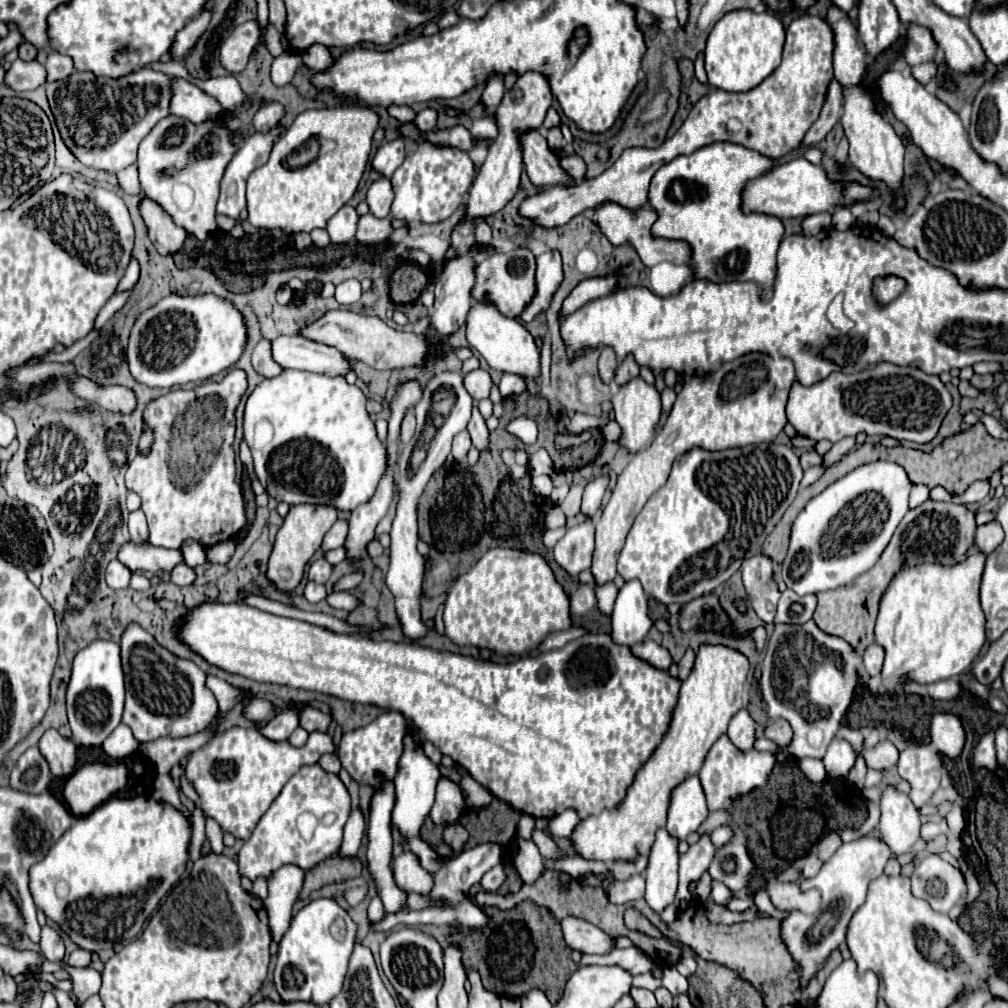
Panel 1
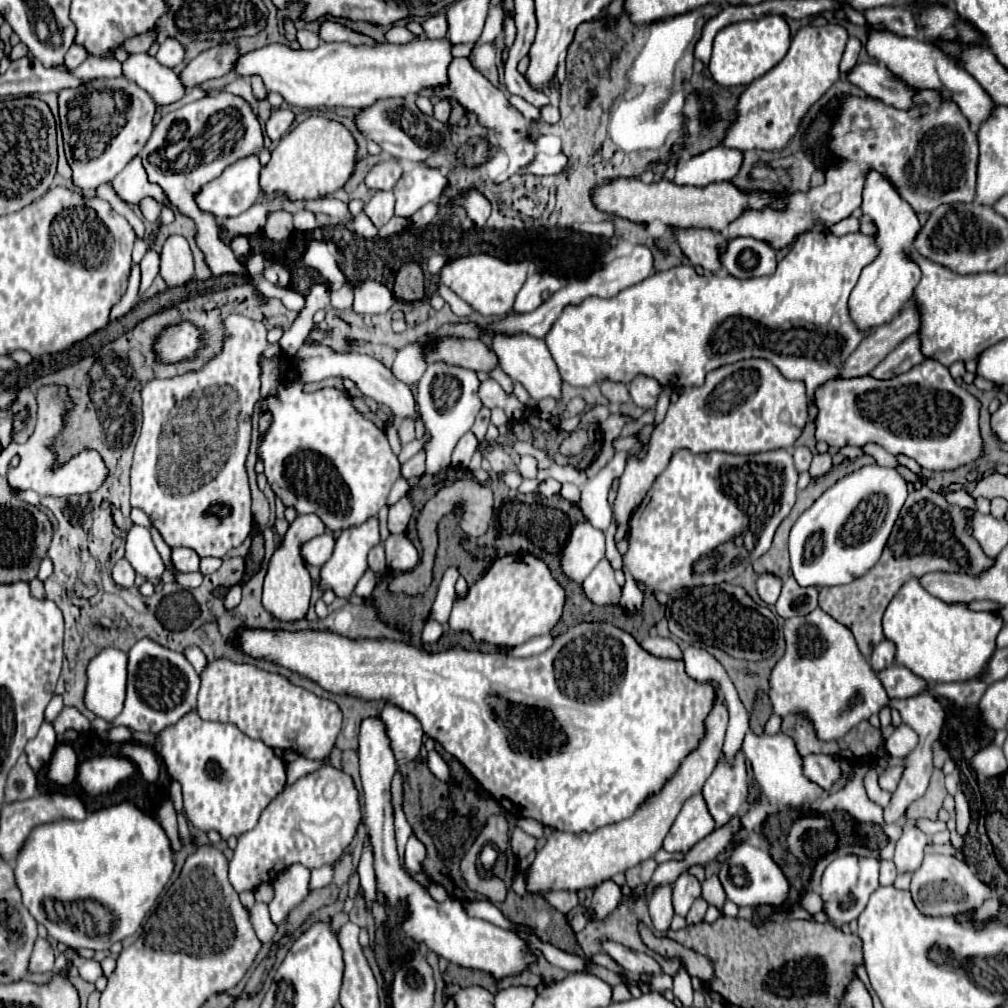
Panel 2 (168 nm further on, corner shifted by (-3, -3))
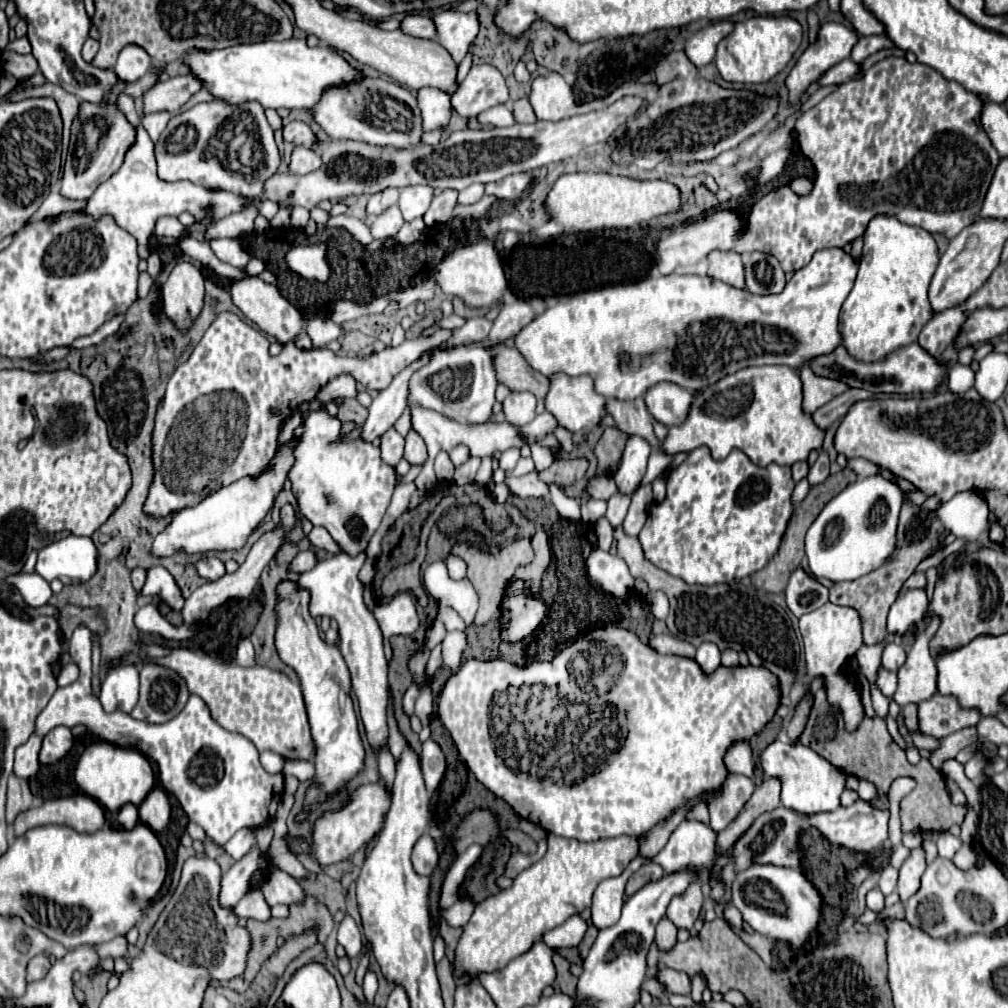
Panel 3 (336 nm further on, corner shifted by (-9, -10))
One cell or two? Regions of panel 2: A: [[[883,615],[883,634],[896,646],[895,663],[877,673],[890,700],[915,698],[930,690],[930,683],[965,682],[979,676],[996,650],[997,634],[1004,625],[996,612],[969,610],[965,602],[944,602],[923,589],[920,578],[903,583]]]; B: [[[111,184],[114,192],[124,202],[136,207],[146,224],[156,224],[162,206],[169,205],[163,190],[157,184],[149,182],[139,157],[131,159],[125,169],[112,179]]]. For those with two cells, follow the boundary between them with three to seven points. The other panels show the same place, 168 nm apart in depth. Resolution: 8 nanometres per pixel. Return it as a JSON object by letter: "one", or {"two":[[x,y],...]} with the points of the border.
{"A":{"two":[[895,663],[904,665],[930,682]]},"B":{"two":[[162,205],[152,197],[146,196],[136,206]]}}

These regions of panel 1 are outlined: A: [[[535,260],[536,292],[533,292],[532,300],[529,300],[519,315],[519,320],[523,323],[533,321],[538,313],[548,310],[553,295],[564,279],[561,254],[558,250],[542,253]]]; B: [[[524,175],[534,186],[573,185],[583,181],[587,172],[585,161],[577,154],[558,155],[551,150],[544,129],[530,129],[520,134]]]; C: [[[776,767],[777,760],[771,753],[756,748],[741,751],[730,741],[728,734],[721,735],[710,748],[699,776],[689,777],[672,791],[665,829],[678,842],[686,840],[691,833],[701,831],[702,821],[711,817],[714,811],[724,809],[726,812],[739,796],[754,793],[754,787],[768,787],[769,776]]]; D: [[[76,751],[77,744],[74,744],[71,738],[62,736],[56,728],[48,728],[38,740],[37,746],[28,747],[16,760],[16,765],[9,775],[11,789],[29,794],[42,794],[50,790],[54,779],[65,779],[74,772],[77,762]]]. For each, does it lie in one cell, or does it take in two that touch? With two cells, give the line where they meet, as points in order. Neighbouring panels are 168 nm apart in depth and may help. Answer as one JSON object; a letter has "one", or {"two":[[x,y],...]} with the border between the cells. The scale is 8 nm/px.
{"A":"one","B":{"two":[[559,155],[559,166],[575,181]]},"C":{"two":[[699,776],[699,783],[710,814]]},"D":{"two":[[37,745],[39,754],[47,763],[50,774],[54,778]]}}

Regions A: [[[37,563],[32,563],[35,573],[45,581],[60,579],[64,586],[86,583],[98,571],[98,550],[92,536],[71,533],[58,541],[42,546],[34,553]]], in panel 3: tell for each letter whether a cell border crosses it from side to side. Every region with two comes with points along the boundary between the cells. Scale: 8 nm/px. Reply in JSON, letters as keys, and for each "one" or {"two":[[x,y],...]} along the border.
{"A":"one"}

